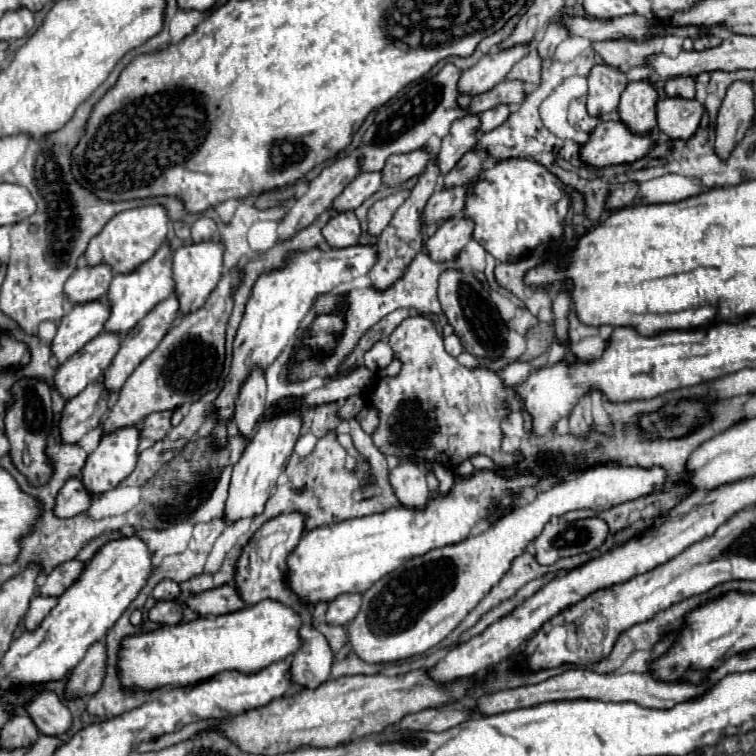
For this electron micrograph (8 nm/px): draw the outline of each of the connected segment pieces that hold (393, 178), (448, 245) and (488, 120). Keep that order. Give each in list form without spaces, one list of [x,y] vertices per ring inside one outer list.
[[[425,150],[389,156],[389,160],[385,162],[385,168],[381,170],[381,176],[385,176],[383,186],[397,186],[397,184],[407,182],[411,176],[421,174],[423,168],[427,166],[429,158],[431,158],[431,154]]]
[[[459,216],[445,220],[435,234],[425,242],[425,248],[429,252],[429,258],[437,262],[449,262],[453,260],[461,248],[471,240],[473,234],[473,222]]]
[[[499,104],[499,106],[491,108],[491,110],[481,112],[479,114],[481,116],[481,132],[489,132],[489,130],[501,126],[509,118],[509,114],[511,114],[511,110],[509,110],[507,104]]]

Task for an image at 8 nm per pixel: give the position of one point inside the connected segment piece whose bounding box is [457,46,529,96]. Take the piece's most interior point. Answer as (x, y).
(493, 67)

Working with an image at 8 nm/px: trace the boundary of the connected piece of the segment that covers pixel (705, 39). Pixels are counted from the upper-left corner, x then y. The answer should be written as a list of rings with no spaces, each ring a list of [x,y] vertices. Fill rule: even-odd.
[[[713,34],[713,36],[699,36],[699,38],[693,40],[695,50],[707,50],[707,48],[717,46],[717,44],[721,44],[721,38],[715,36],[715,34]]]

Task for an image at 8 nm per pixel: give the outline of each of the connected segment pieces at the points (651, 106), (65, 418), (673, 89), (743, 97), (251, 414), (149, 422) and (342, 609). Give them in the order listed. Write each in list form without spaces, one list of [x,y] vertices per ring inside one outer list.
[[[631,82],[621,96],[619,118],[625,120],[633,132],[651,132],[657,126],[655,104],[657,92],[651,82]]]
[[[101,382],[89,384],[85,392],[71,398],[59,420],[59,436],[63,444],[77,444],[87,432],[91,432],[103,414],[107,412],[109,392]]]
[[[679,76],[679,78],[671,78],[665,82],[665,94],[671,98],[695,98],[695,78],[689,76]]]
[[[735,82],[729,86],[715,124],[715,152],[721,160],[727,160],[729,152],[733,152],[749,130],[755,114],[753,98],[755,94],[749,82]]]
[[[255,368],[249,378],[245,380],[245,384],[241,386],[239,398],[235,402],[235,426],[237,432],[249,440],[251,434],[255,432],[257,422],[261,420],[261,416],[265,414],[265,374],[263,370]]]
[[[173,410],[169,412],[153,412],[149,414],[141,424],[139,424],[139,430],[141,430],[141,438],[153,438],[153,440],[163,440],[171,428],[171,414]]]
[[[341,594],[337,596],[329,608],[327,608],[327,624],[329,626],[345,626],[349,624],[355,614],[359,612],[359,606],[361,606],[361,594]]]

